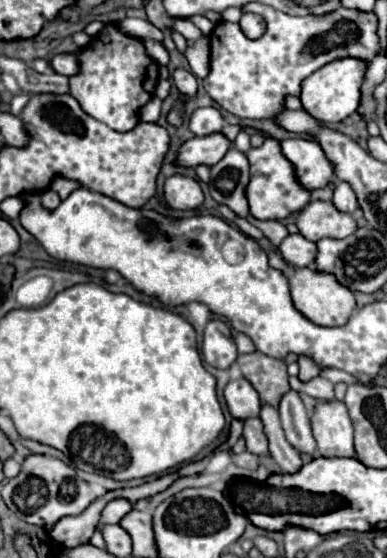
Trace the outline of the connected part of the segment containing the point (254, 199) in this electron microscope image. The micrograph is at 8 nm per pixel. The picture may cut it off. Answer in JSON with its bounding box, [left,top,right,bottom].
[246,138,310,220]

